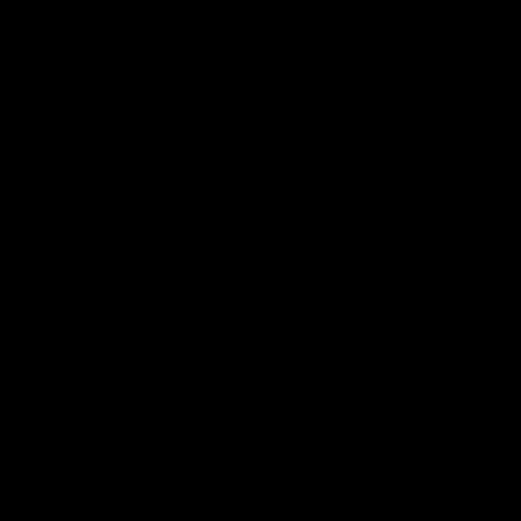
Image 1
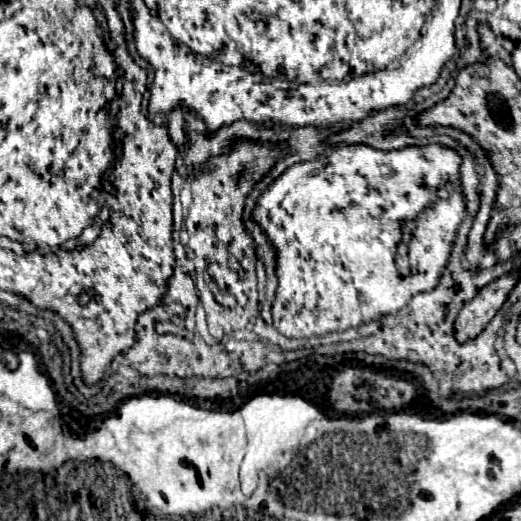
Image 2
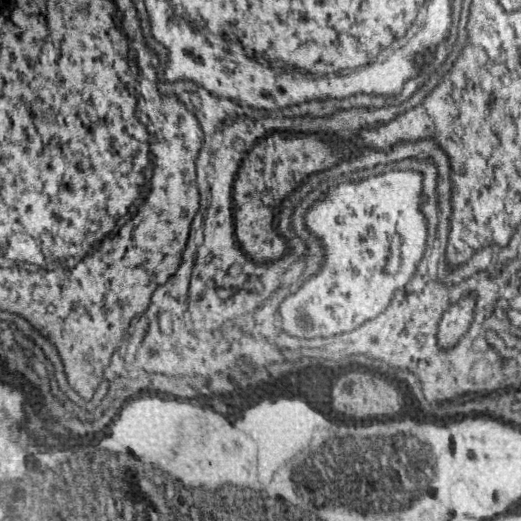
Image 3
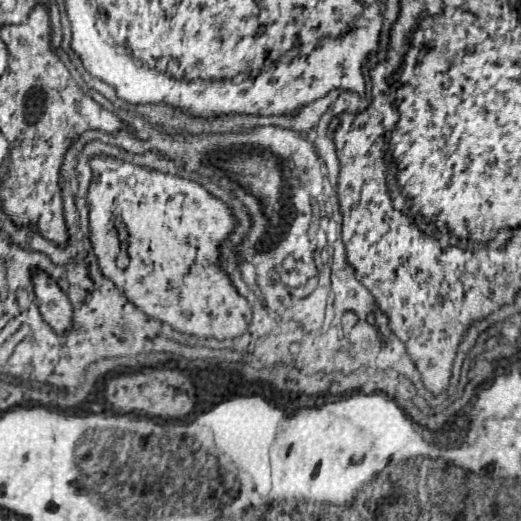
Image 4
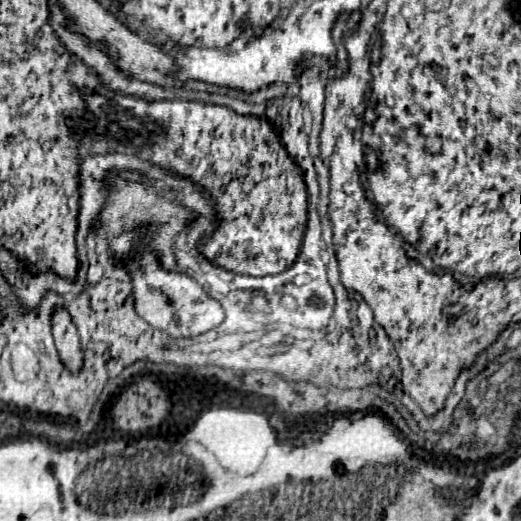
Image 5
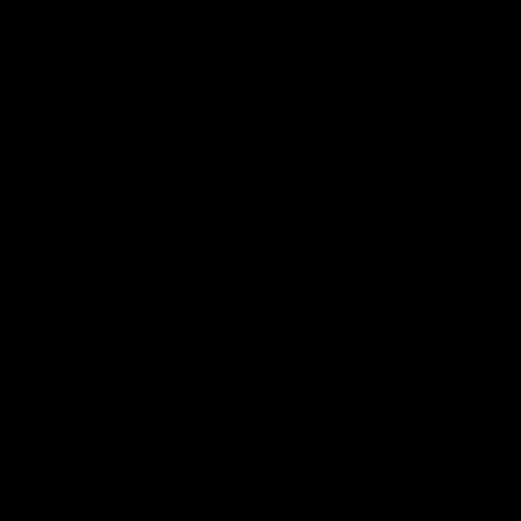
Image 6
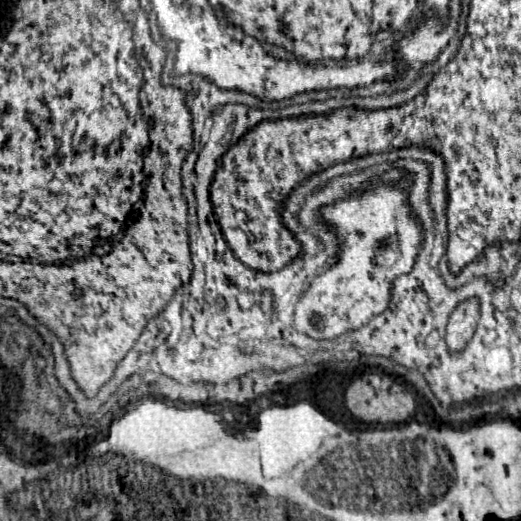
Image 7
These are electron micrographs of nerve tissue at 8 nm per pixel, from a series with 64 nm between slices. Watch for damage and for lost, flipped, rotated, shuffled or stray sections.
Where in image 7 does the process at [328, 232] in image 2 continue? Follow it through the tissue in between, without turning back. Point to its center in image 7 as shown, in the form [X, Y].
[341, 301]

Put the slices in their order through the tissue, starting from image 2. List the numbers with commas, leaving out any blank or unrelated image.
2, 4, 3, 7, 5

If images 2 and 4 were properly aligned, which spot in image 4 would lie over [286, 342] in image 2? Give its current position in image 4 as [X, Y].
[241, 340]

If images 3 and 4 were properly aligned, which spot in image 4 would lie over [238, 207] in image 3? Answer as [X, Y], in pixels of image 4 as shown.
[293, 208]

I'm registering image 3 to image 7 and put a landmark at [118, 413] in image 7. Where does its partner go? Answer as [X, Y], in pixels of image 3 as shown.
[119, 418]

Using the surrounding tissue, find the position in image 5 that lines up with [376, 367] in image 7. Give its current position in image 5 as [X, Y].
[140, 368]

